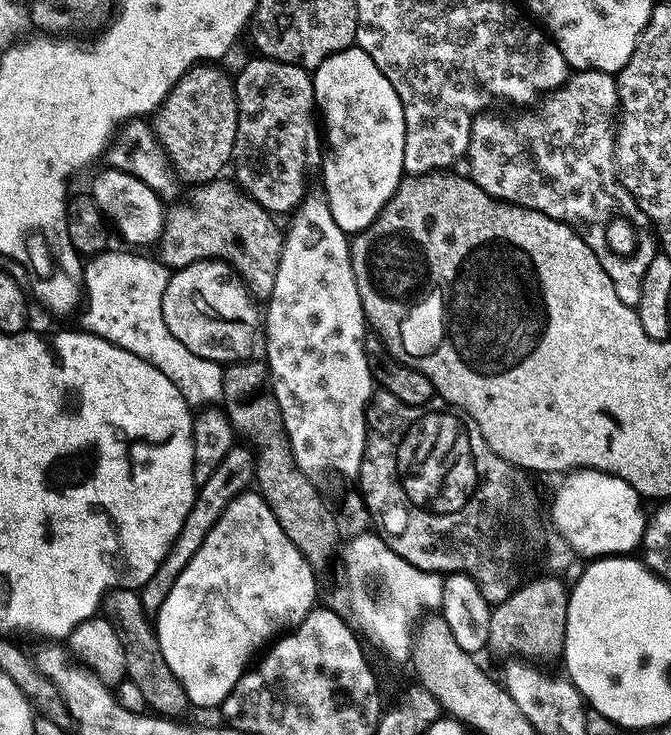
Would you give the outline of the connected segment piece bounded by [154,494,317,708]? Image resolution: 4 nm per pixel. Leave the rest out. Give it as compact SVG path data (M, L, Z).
M253 494L253 496L247 496L245 495L243 499L236 502L241 502L241 504L233 503L226 516L226 520L229 520L232 524L244 523L244 532L231 532L230 529L222 529L223 527L220 526L213 528L209 532L208 537L202 542L202 546L194 554L192 561L175 576L172 582L172 589L168 591L166 598L162 602L162 606L155 613L156 624L154 620L154 631L156 633L156 643L160 646L164 665L179 680L183 695L188 695L200 708L212 708L215 704L216 707L223 705L224 699L232 692L232 687L240 681L241 676L245 675L246 667L244 668L244 663L251 658L252 651L263 640L269 639L268 641L271 641L277 634L283 633L285 630L299 624L309 612L313 611L314 605L317 603L317 601L315 602L317 573L314 571L312 565L298 551L296 543L289 538L287 532L284 531L284 527L276 521L276 516L272 513L267 503L259 495Z

